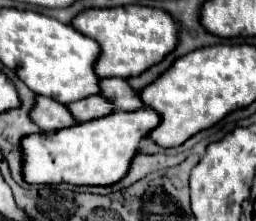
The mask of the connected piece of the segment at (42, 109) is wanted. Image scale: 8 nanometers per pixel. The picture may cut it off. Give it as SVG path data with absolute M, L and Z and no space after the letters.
M43 95L35 97L29 117L41 131L55 131L55 129L75 123L75 119L71 119L71 113L67 113L65 105L53 101L49 97L43 97Z

